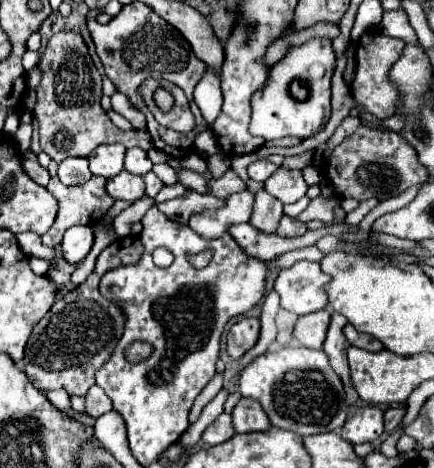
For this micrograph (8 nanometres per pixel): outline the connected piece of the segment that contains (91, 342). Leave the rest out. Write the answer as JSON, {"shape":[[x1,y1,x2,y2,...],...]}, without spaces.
{"shape":[[119,238,115,244,107,246,99,256,95,270,87,278,85,284,57,298,53,308,37,322,33,328,27,348,25,348,25,374,31,384,43,392,49,390,67,390,71,396,85,396,87,388,95,384,95,370,109,358,117,340,123,334,123,314,121,310,105,300,97,286,107,268,137,262,143,252,139,238]]}

